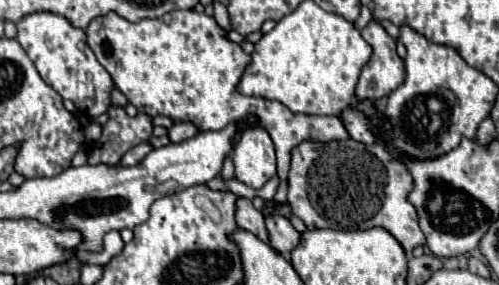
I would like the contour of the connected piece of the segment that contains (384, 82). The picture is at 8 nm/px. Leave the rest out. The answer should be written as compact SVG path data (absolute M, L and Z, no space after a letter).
M370 21L362 29L362 37L372 47L372 59L360 73L356 85L358 101L378 101L388 97L394 89L406 81L404 61L396 53L396 39L390 37L376 21Z

